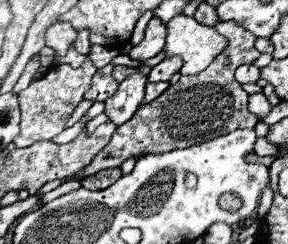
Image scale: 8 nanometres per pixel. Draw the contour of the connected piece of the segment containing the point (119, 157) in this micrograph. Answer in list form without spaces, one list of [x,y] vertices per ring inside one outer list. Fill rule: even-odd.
[[[219,20],[213,28],[227,38],[227,46],[209,64],[209,68],[195,76],[181,76],[181,80],[169,86],[157,100],[141,106],[131,120],[117,126],[111,142],[91,160],[91,164],[67,176],[67,180],[83,180],[101,170],[119,168],[129,158],[189,148],[193,144],[223,136],[237,128],[253,128],[259,122],[259,118],[247,110],[249,94],[235,80],[235,70],[241,64],[253,64],[261,56],[261,52],[255,48],[257,38],[253,32],[247,32],[241,24],[235,24],[231,20]]]

